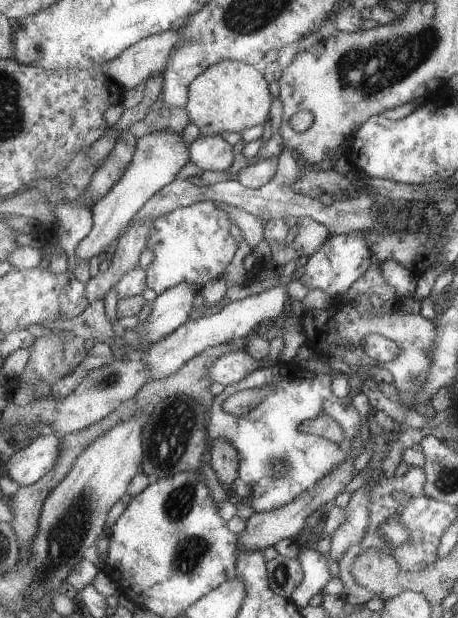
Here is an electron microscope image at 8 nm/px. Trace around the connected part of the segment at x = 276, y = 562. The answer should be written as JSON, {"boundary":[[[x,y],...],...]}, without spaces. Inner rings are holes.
{"boundary":[[[278,554],[275,559],[267,562],[267,568],[271,587],[280,596],[291,599],[296,588],[304,580],[304,570],[300,558],[292,560]]]}

